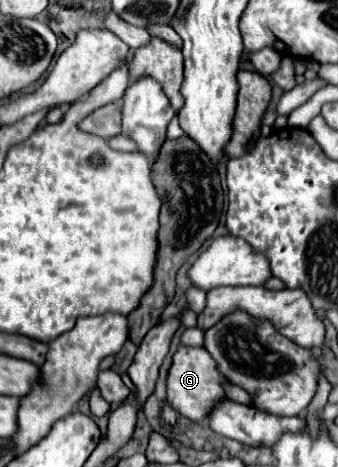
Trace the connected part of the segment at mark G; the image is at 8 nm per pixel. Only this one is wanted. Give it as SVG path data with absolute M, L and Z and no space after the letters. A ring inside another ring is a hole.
M179 345L175 353L175 361L167 373L167 403L179 411L183 417L191 421L203 421L205 409L209 409L209 401L215 401L217 397L225 397L221 389L221 373L217 373L213 357L209 357L205 347L187 347Z

